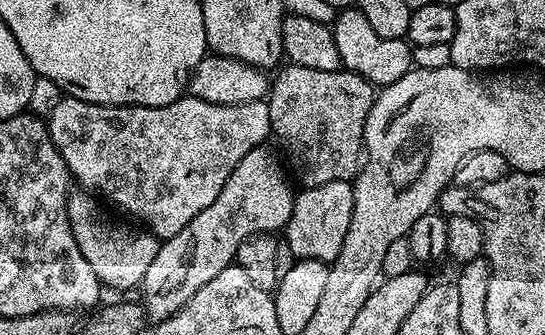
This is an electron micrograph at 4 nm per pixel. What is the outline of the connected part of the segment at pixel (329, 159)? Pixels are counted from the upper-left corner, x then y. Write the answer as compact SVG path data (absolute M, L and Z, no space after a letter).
M285 64L276 71L276 74L272 79L269 93L267 95L267 101L269 103L269 115L271 116L271 124L273 125L271 134L274 139L277 137L278 144L281 145L283 149L285 149L286 155L284 154L284 157L287 159L287 162L287 157L289 157L290 163L288 162L288 165L291 167L291 170L291 165L293 165L294 171L292 170L292 173L295 175L295 178L295 173L297 173L297 178L299 181L301 181L300 185L302 187L318 186L319 184L348 182L350 180L356 179L357 171L360 170L361 163L363 161L363 147L365 145L365 121L371 112L373 100L375 97L375 88L372 86L372 84L370 84L363 76L352 74L350 70L346 70L344 68L336 70L335 72L319 72L319 68L303 68L302 66Z

